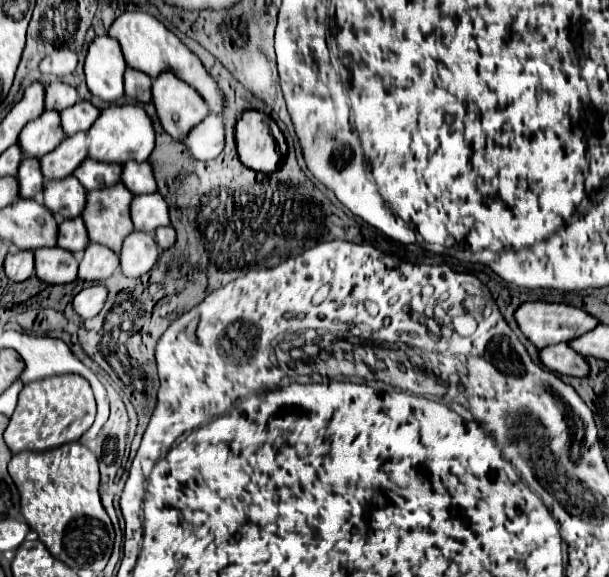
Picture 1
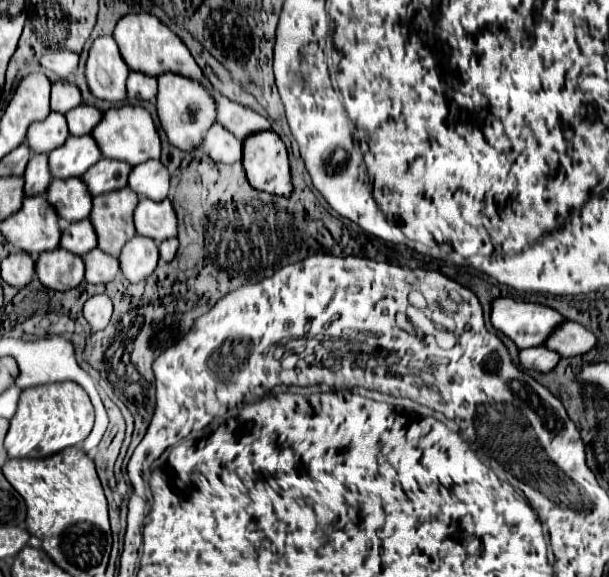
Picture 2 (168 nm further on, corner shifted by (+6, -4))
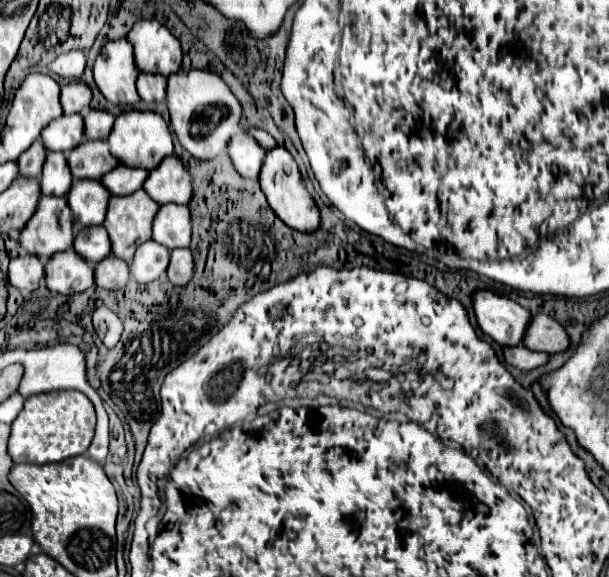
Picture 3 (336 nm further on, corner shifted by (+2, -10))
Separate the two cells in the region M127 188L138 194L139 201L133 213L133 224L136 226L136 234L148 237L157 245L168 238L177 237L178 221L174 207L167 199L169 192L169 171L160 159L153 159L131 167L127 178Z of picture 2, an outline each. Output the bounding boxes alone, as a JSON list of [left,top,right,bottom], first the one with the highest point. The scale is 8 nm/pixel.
[[127,159,169,202],[133,198,178,245]]

